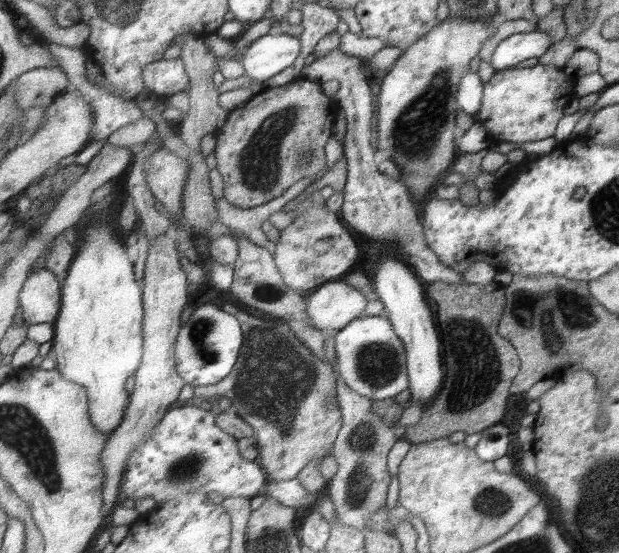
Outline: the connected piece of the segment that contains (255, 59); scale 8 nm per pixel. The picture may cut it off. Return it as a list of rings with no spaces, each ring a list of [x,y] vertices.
[[[269,32],[253,42],[247,54],[241,56],[251,80],[261,84],[273,84],[279,74],[291,68],[303,50],[303,40],[283,32]]]

